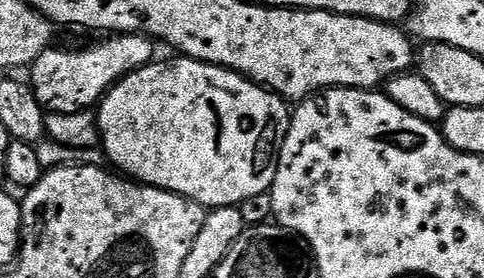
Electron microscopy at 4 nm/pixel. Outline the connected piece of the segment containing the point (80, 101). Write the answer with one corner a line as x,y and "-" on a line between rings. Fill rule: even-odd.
112,34
105,44
92,44
81,52
49,46
30,66
30,83
34,98
48,114
74,114
95,109
105,92
123,76
153,63
157,45
143,34

